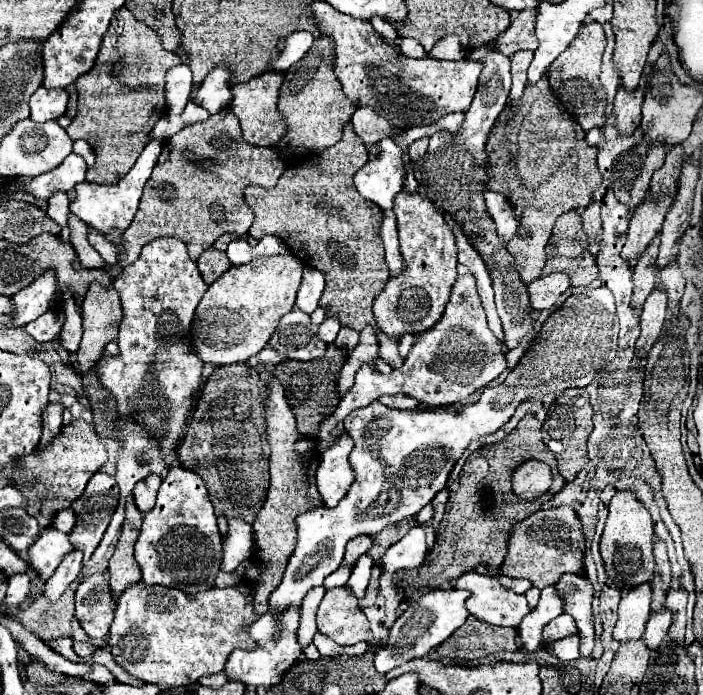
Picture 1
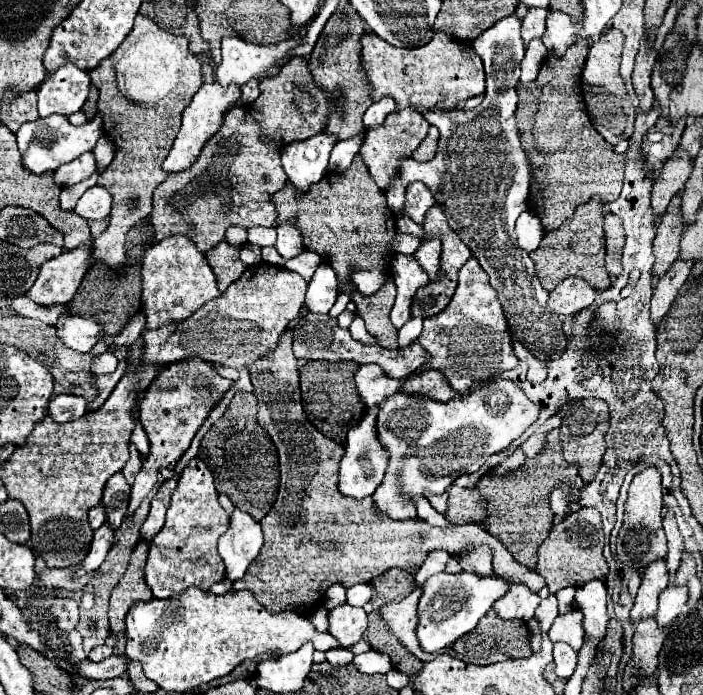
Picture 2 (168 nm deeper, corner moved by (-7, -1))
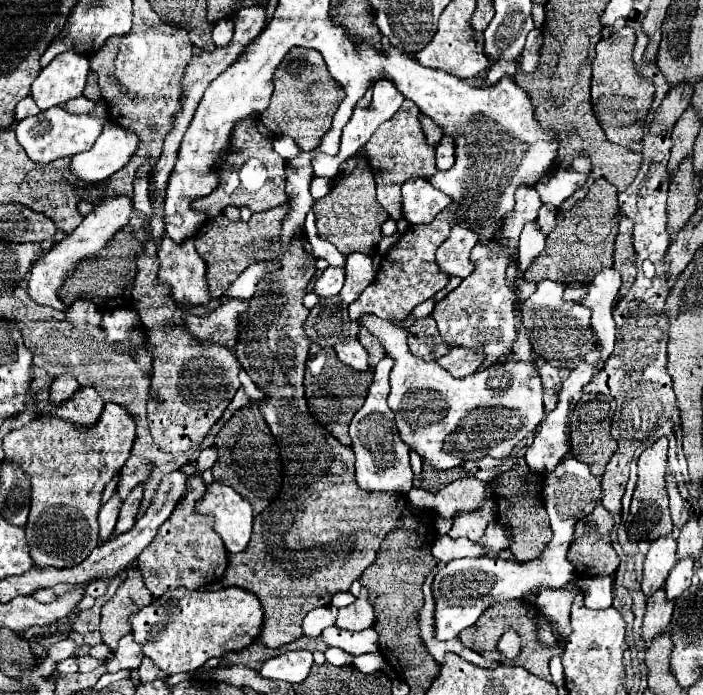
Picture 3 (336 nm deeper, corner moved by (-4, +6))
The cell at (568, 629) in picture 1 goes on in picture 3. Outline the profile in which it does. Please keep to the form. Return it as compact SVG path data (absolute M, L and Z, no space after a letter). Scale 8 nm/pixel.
M572 582L558 590L540 588L536 596L536 606L540 608L542 614L550 618L550 622L554 624L554 628L560 632L562 638L568 638L568 632L572 632L570 630L570 606L578 590L580 588L576 586L576 582Z

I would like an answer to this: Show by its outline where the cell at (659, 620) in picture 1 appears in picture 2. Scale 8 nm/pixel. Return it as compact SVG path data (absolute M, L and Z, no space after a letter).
M671 585L659 595L659 609L657 609L657 623L661 627L667 627L675 621L675 617L681 613L683 605L687 603L687 587Z

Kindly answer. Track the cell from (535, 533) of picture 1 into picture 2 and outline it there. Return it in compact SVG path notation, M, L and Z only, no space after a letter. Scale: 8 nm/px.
M583 507L581 511L567 515L567 519L559 521L553 527L543 547L539 547L539 563L535 571L545 577L551 593L557 593L559 589L569 585L581 587L593 579L605 579L605 575L609 573L609 565L603 557L603 547L605 547L605 535L599 511Z

